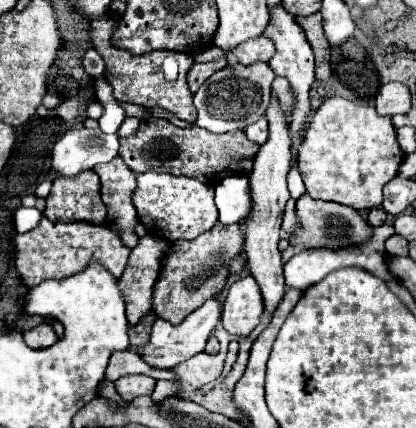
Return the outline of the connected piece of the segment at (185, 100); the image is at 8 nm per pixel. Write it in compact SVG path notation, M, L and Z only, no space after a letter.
M101 16L91 20L91 30L89 36L93 40L95 50L103 56L105 60L105 80L113 88L113 96L119 102L131 102L143 108L155 108L161 106L163 110L175 114L177 118L193 124L197 118L197 110L193 106L193 96L187 86L187 72L193 66L193 58L183 52L167 52L167 50L155 50L149 54L131 54L129 50L115 48L111 44L111 36L119 18L117 16Z

